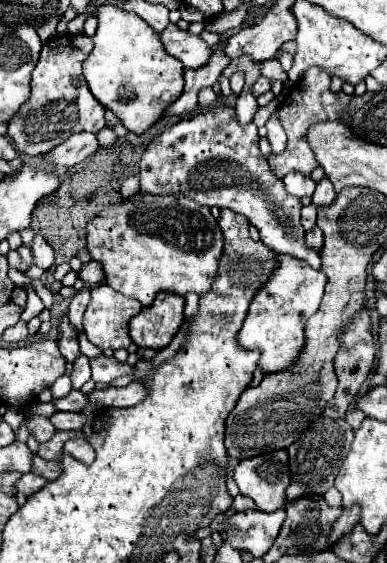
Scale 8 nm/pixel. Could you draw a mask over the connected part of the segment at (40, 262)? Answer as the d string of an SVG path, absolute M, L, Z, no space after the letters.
M35 235L33 245L31 245L31 251L33 251L33 259L35 259L35 265L37 267L41 267L45 271L53 267L53 263L55 263L53 249L47 245L47 241L41 235Z

